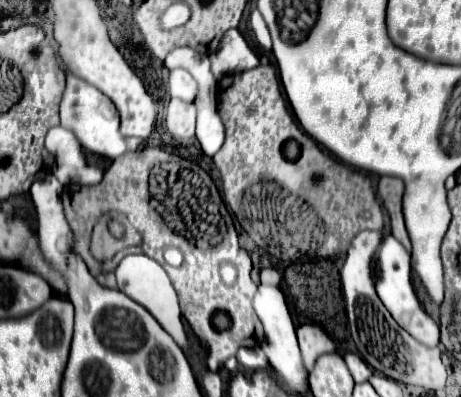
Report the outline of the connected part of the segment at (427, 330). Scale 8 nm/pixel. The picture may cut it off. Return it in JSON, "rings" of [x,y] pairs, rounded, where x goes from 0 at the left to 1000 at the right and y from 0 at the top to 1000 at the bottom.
{"rings":[[[846,589],[829,605],[820,640],[816,640],[816,736],[850,801],[885,836],[894,841],[907,861],[924,872],[950,872],[954,866],[954,831],[950,816],[920,786],[911,771],[898,730],[894,730],[894,680],[889,680],[889,640],[881,625]]]}

